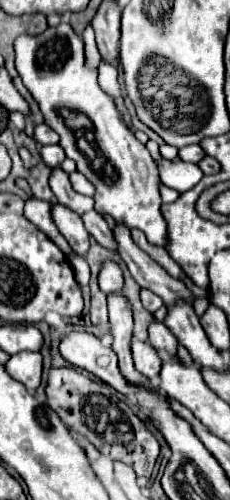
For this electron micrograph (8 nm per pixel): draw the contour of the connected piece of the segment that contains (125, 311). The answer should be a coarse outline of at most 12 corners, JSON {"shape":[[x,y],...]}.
{"shape":[[108,295],[112,349],[130,385],[152,389],[132,363],[132,311],[120,295]]}

